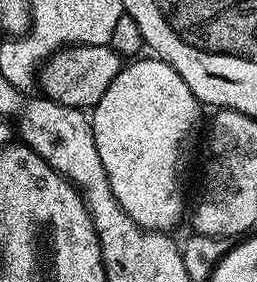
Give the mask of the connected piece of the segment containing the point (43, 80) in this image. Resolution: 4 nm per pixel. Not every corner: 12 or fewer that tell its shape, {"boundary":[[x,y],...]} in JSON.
{"boundary":[[111,45],[63,47],[38,87],[55,103],[91,109],[118,77]]}

